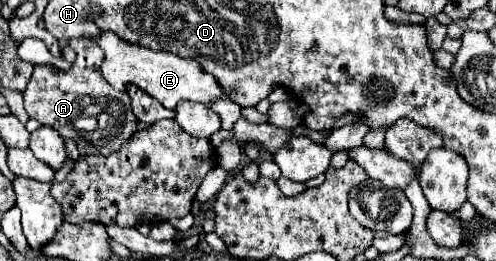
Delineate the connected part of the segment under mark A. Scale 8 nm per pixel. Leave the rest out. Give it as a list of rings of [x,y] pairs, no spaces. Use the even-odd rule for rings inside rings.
[[[71,38],[67,40],[67,44],[77,52],[73,66],[67,72],[61,72],[49,64],[37,64],[23,92],[25,110],[43,126],[57,130],[65,140],[75,140],[81,156],[113,154],[137,130],[137,120],[131,110],[129,98],[125,92],[111,88],[101,76],[99,66],[103,62],[103,50],[95,40]]]

